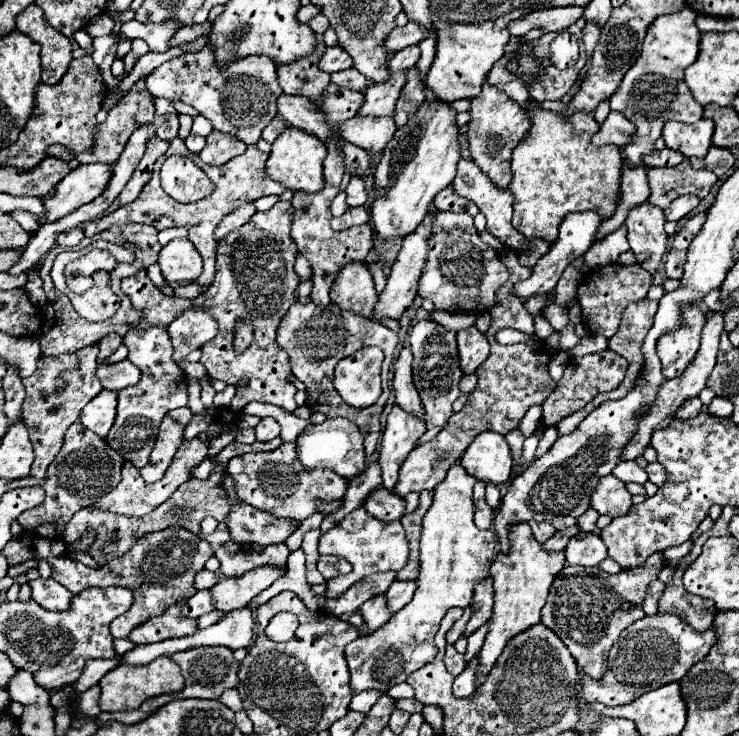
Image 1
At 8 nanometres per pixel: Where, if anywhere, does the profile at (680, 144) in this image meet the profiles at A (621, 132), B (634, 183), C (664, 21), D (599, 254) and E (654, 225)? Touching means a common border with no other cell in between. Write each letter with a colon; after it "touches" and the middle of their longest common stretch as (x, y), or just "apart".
A: apart
B: apart
C: touches (679, 121)
D: apart
E: apart

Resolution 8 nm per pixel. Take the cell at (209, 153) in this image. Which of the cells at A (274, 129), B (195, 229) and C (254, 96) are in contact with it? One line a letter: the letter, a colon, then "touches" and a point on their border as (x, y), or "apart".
A: apart
B: touches (234, 157)
C: touches (232, 136)

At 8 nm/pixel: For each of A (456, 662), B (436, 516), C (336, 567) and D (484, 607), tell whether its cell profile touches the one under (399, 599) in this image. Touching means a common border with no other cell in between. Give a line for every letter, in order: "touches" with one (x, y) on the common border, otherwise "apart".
A: apart
B: touches (410, 599)
C: apart
D: apart

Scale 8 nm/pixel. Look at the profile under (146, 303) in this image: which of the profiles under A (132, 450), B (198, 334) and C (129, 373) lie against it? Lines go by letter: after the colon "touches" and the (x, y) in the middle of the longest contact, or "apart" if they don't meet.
A: touches (150, 327)
B: touches (180, 314)
C: apart

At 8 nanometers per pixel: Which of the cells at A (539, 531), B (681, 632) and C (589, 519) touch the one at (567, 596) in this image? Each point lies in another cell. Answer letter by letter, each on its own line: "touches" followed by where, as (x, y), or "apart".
A: apart
B: touches (610, 649)
C: apart

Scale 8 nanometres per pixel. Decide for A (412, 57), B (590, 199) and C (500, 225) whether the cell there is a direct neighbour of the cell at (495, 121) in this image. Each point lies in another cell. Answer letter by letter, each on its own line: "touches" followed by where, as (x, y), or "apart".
A: apart
B: touches (517, 144)
C: touches (486, 175)

